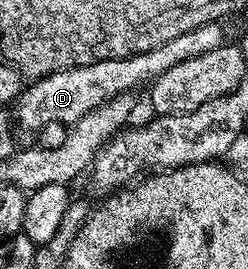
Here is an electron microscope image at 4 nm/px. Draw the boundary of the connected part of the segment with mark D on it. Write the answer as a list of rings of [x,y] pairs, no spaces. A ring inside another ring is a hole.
[[[219,22],[207,23],[166,41],[153,51],[133,55],[130,59],[97,59],[88,61],[85,67],[68,65],[63,69],[53,69],[49,75],[43,75],[27,84],[26,90],[18,99],[20,119],[28,127],[44,127],[47,123],[76,123],[83,115],[98,109],[109,99],[127,96],[143,83],[144,86],[151,84],[163,71],[174,69],[174,65],[186,61],[187,58],[199,57],[212,49],[218,49],[226,39],[220,27],[223,26]]]

